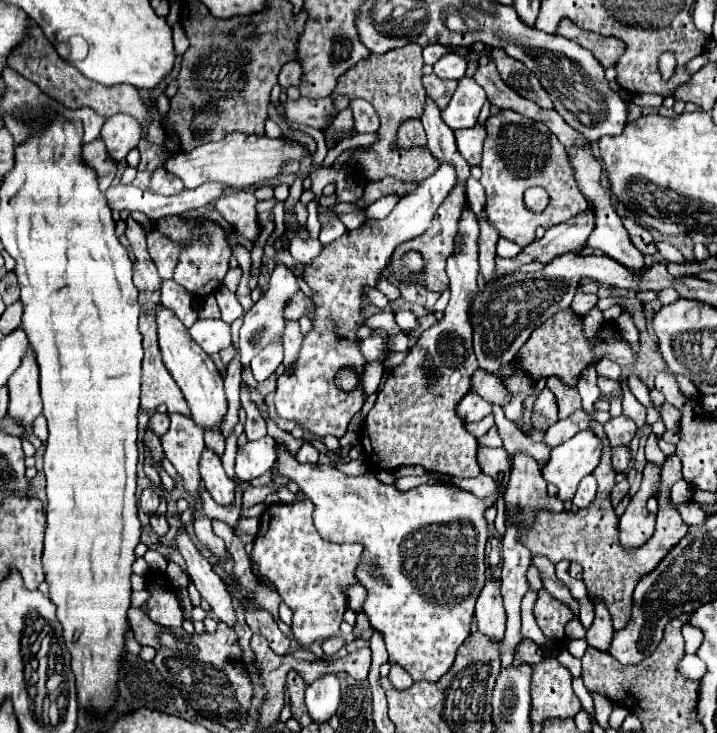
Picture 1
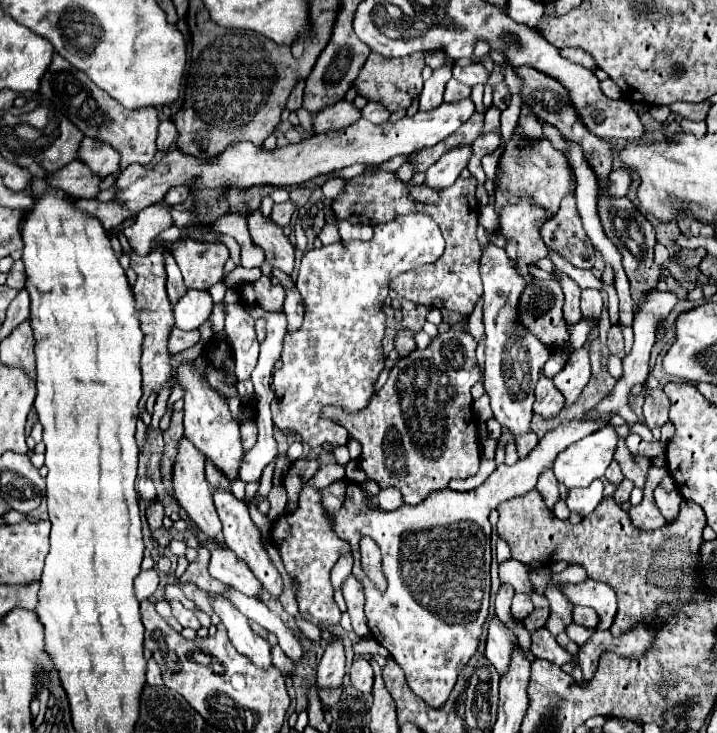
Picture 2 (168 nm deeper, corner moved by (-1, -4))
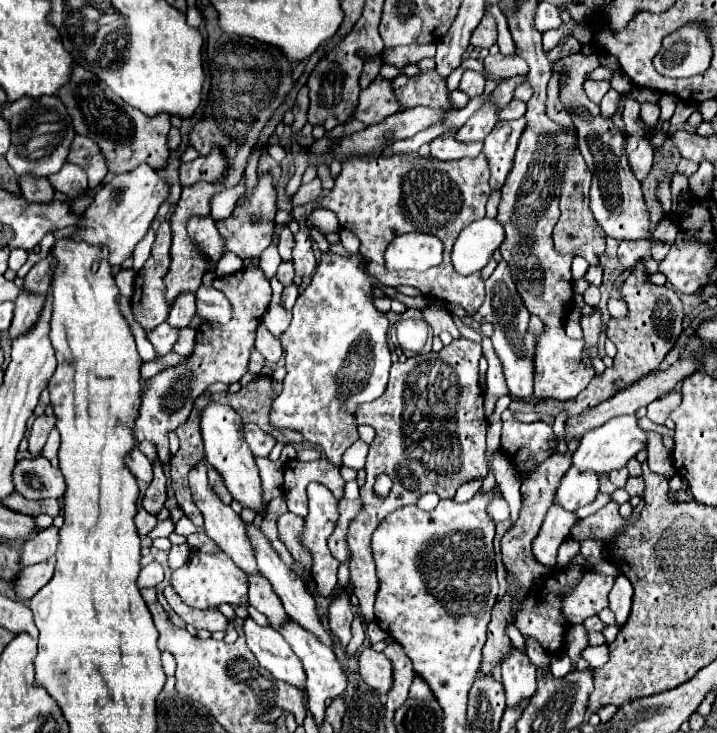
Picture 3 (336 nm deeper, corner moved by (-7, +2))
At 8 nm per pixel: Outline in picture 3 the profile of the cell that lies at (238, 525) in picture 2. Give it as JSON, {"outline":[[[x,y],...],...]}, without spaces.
{"outline":[[[245,523],[245,527],[247,527],[247,537],[251,539],[251,545],[253,545],[253,553],[255,553],[255,561],[257,561],[259,573],[261,573],[265,579],[269,579],[269,583],[273,585],[275,593],[279,595],[279,599],[281,599],[281,603],[283,603],[287,615],[289,615],[293,621],[297,621],[299,625],[303,625],[307,631],[315,633],[325,645],[331,645],[331,635],[323,629],[323,625],[321,625],[321,621],[319,621],[319,617],[317,617],[317,613],[315,613],[315,599],[313,599],[313,595],[305,589],[303,581],[281,561],[281,557],[279,557],[277,551],[273,549],[271,541],[263,535],[263,531],[261,531],[259,527],[255,527],[253,523]]]}

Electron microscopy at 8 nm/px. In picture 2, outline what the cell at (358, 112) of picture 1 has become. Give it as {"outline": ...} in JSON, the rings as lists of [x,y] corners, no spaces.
{"outline":[[[369,101],[365,107],[363,107],[363,119],[371,121],[371,123],[383,123],[389,119],[389,111],[381,105],[381,103],[375,103],[375,101]]]}

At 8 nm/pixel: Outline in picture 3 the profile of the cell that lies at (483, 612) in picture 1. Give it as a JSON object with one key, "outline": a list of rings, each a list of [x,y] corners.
{"outline":[[[511,645],[505,661],[501,661],[501,679],[507,695],[507,705],[517,705],[521,699],[535,693],[535,665],[515,645]]]}

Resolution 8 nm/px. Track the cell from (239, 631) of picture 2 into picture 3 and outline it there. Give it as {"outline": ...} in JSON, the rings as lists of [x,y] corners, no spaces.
{"outline":[[[245,617],[241,629],[245,633],[247,647],[253,651],[263,669],[295,687],[305,685],[305,671],[301,661],[273,627],[261,627],[253,621],[253,617]]]}

